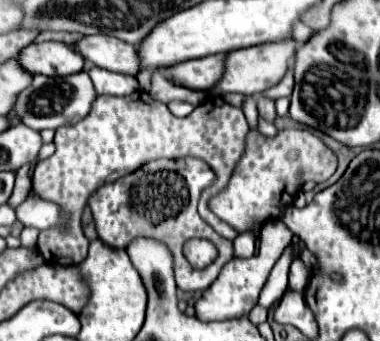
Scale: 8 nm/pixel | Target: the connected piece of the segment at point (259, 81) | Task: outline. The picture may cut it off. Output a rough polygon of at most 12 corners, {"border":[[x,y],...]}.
{"border":[[294,39],[232,51],[212,93],[258,95],[284,77]]}

